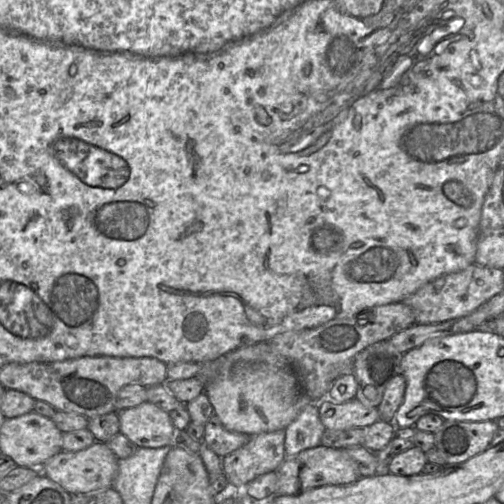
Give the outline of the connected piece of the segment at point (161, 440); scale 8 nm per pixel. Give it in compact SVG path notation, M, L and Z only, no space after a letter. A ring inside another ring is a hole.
M149 401L118 411L120 432L138 447L174 445L176 428L169 412Z

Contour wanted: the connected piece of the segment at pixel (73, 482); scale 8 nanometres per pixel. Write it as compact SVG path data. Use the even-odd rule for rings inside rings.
M95 442L80 451L60 451L39 469L41 473L63 487L68 493L89 494L113 488L118 472L118 458L105 442Z

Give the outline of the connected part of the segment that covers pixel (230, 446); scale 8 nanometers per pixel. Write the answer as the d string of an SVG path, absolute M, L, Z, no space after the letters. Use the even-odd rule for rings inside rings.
M215 414L205 424L205 433L202 439L212 451L221 458L244 446L250 435L226 429Z

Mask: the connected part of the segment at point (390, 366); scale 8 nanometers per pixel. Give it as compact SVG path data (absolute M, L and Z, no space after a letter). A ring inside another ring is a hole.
M385 340L376 342L360 351L354 360L353 374L356 377L358 389L354 399L364 406L377 408L383 398L387 384L397 375L401 375L401 360L403 354L389 352Z

